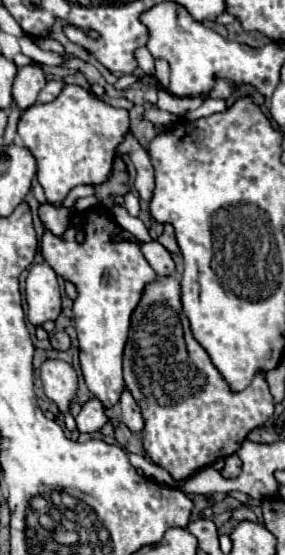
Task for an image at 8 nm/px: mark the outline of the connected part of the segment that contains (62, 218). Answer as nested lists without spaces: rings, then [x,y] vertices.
[[[46,203],[46,205],[40,205],[40,219],[44,223],[46,229],[50,229],[54,235],[62,235],[66,231],[66,225],[68,225],[68,219],[72,215],[72,209],[56,209],[54,205]]]

